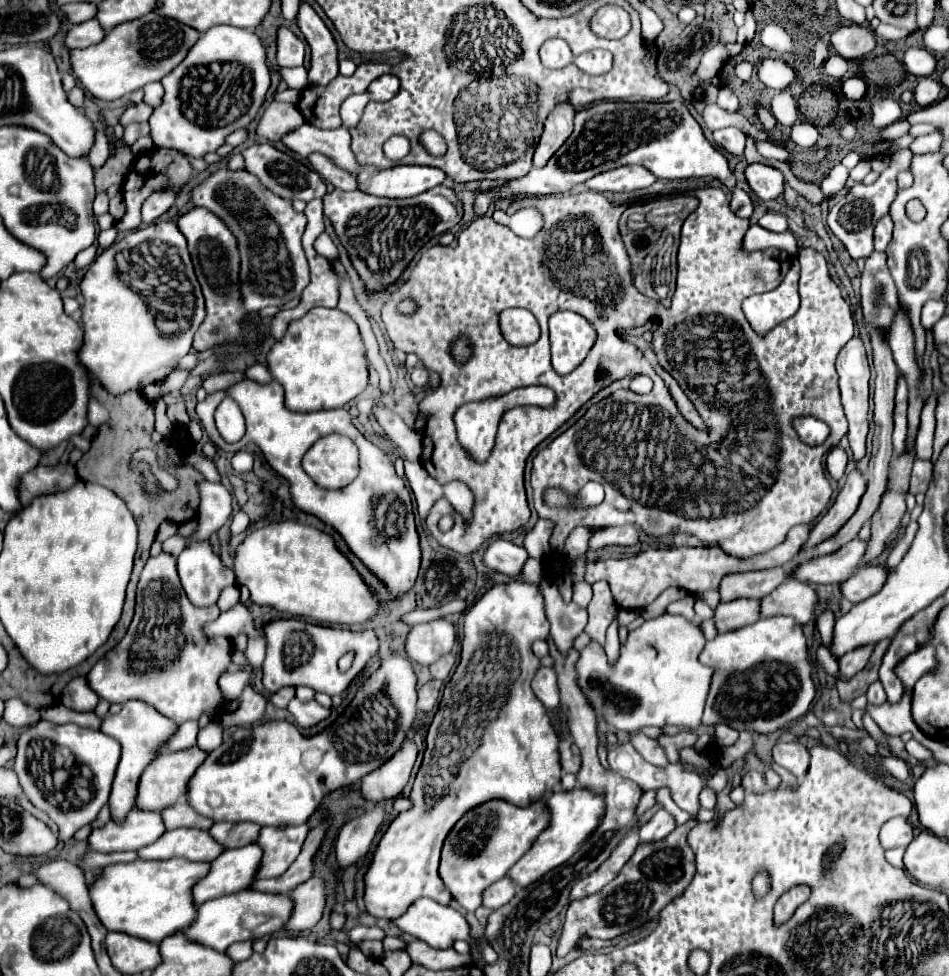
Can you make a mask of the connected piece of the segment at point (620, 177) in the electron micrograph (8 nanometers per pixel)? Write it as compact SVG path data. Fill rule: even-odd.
M620 166L594 176L586 184L596 192L634 192L648 188L654 182L656 176L644 166Z

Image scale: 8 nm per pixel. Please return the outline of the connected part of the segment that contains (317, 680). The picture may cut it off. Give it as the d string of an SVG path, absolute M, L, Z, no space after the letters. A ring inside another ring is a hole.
M274 620L264 626L264 634L266 658L262 662L262 686L270 694L284 686L308 686L314 692L324 692L328 696L342 694L366 666L366 662L378 652L378 636L374 630L314 626L298 620ZM348 650L356 654L356 662L348 672L338 672L336 662Z

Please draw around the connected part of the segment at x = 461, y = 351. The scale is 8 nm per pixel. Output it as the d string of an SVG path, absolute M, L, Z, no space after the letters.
M464 338L456 340L456 342L454 342L454 348L452 348L452 354L454 354L454 358L456 358L458 362L464 362L464 360L470 356L470 348L468 348L468 342L466 342Z

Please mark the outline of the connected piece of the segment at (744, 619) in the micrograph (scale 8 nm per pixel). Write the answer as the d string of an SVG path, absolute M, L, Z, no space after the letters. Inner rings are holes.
M748 598L718 604L718 608L714 610L716 630L720 634L724 634L724 632L730 632L736 628L744 628L748 624L754 624L760 618L758 608L760 608L760 602L748 600Z

